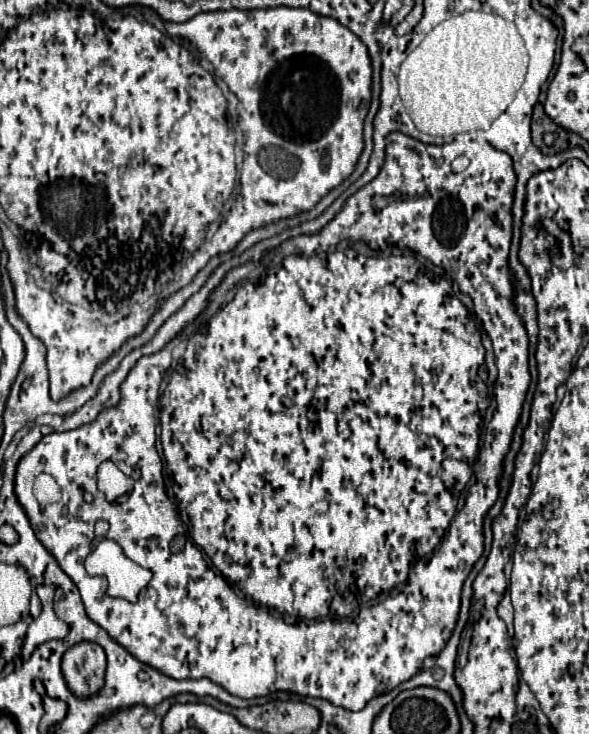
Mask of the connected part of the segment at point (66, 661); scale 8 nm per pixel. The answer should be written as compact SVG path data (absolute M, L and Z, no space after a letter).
M79 642L63 654L63 676L75 696L93 696L105 680L105 652L95 642Z

